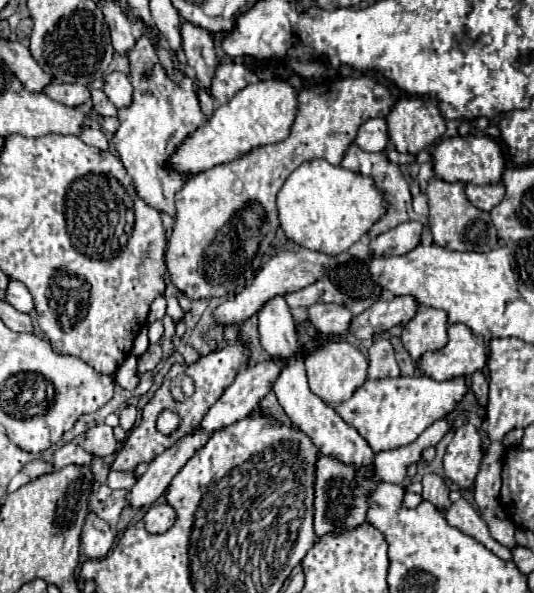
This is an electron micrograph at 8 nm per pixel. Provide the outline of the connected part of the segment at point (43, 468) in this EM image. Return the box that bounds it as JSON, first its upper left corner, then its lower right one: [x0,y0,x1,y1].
[21,460,53,478]

